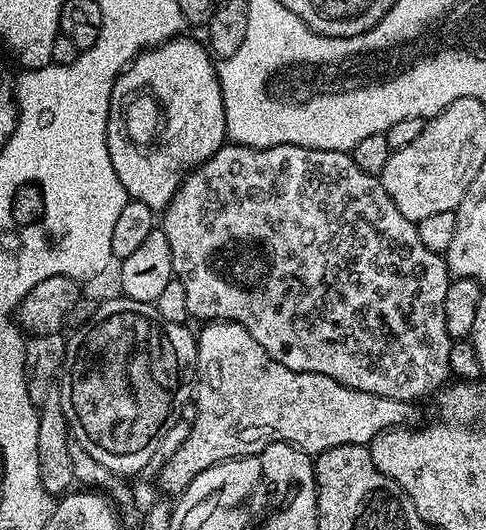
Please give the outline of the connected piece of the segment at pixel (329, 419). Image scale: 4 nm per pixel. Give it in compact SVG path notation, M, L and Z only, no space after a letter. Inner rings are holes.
M209 320L202 326L205 327L202 328L201 334L199 330L199 333L196 335L197 379L195 382L195 402L197 398L197 415L193 418L193 427L190 428L189 435L185 438L185 443L161 466L161 488L167 494L179 496L188 488L191 480L195 480L195 476L199 476L199 472L203 472L220 462L229 462L233 458L246 458L249 454L260 454L263 448L267 448L276 442L285 442L288 446L297 446L300 450L305 451L306 454L316 456L325 450L339 448L340 446L368 446L373 438L379 436L384 430L400 427L404 423L401 421L405 418L406 403L394 398L388 398L387 396L375 396L371 392L352 390L335 380L331 380L331 376L312 374L311 372L299 372L298 370L287 368L283 364L279 364L279 360L272 358L259 344L259 340L255 340L255 336L251 336L251 332L247 332L247 328L243 328L239 322Z

